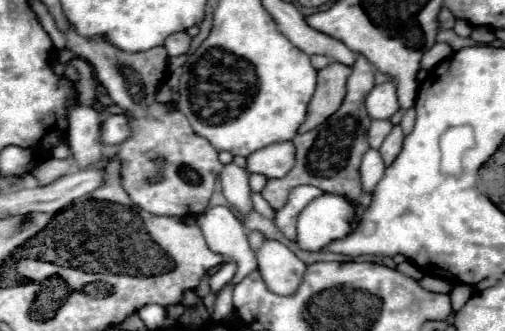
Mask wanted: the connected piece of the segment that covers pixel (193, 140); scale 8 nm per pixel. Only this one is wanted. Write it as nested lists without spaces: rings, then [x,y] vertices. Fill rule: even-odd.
[[[74,28],[68,30],[66,40],[66,46],[76,56],[88,60],[94,66],[96,78],[106,88],[112,104],[122,108],[130,118],[130,138],[118,146],[106,148],[108,152],[104,152],[104,156],[94,162],[92,168],[104,168],[112,158],[118,158],[122,188],[136,206],[150,214],[174,218],[202,214],[204,208],[208,208],[216,178],[224,166],[220,164],[214,146],[210,146],[206,138],[194,134],[186,122],[186,116],[178,108],[160,104],[156,100],[156,92],[168,74],[166,50],[158,46],[146,52],[128,54],[116,50],[104,38],[82,38],[74,32]]]

